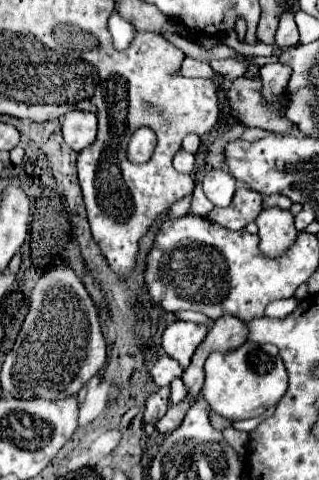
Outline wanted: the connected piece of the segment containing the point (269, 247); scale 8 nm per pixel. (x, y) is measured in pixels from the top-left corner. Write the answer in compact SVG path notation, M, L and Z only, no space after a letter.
M269 207L259 213L255 219L259 227L259 249L263 255L269 257L279 257L285 249L289 249L295 241L297 229L293 225L293 215L291 211L283 211L279 207Z

